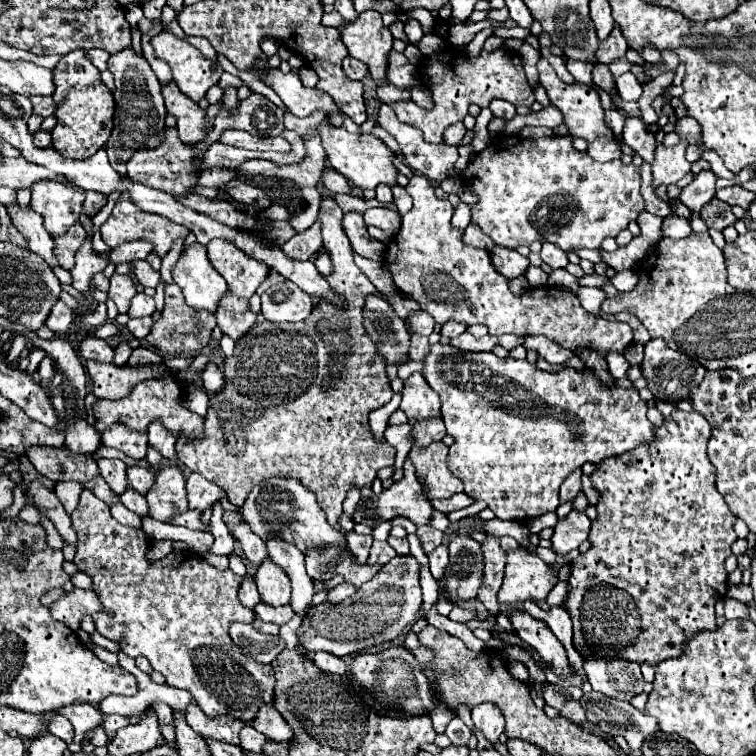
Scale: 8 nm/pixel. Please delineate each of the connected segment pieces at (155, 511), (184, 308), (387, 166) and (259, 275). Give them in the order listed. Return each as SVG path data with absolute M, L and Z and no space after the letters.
M163 466L157 472L155 484L147 492L149 516L161 522L167 522L171 516L187 510L187 492L185 476L177 466Z
M167 284L165 286L165 308L161 312L161 318L153 324L153 328L147 336L147 342L149 342L151 348L161 350L165 356L171 356L171 358L175 358L175 356L195 356L195 354L199 354L201 348L205 348L209 344L211 332L213 332L215 326L217 326L217 322L215 322L215 316L211 312L191 308L185 302L179 286L177 284Z
M323 120L317 126L321 144L325 148L327 158L335 166L337 172L341 172L345 178L349 178L359 188L377 188L377 184L395 186L397 180L397 168L393 166L393 152L373 134L349 134L345 128L335 128L329 124L329 120Z
M209 242L207 254L213 268L227 280L229 290L239 294L239 298L251 298L269 274L263 262L247 258L247 254L235 250L235 246L231 246L229 242Z

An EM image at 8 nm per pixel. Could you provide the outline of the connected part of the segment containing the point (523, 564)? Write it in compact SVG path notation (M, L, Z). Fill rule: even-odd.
M517 548L517 550L509 550L507 552L507 564L505 564L505 578L503 578L503 586L499 590L499 604L503 606L515 606L519 602L525 602L525 600L537 600L537 604L543 608L543 610L549 610L549 606L545 604L545 596L549 594L549 590L559 582L559 570L573 562L573 558L579 556L579 550L573 550L571 554L567 556L559 556L555 558L553 564L547 564L543 562L537 554L533 552L527 552L525 548Z

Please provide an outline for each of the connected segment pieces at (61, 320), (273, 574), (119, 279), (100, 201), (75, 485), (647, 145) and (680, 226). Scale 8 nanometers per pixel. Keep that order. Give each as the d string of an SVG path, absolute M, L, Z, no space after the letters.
M57 300L55 306L51 308L51 314L49 314L49 318L47 318L45 324L47 324L53 332L63 334L63 332L71 326L71 322L73 322L73 310L71 310L65 302Z
M265 560L257 574L255 574L255 582L261 594L261 600L265 604L271 606L285 606L289 604L289 596L291 596L291 584L287 574L275 566L271 560Z
M113 274L107 295L117 304L119 314L125 314L129 310L131 298L136 294L136 285L128 275Z
M85 192L85 204L83 204L83 208L85 208L87 216L93 216L95 212L99 212L105 206L105 202L107 202L105 196L95 194L95 192Z
M57 482L55 484L55 494L65 506L65 512L71 514L75 506L79 504L79 494L83 492L83 486L79 482Z
M629 118L625 122L625 130L623 130L623 140L625 144L629 144L635 154L639 154L645 162L651 162L653 152L655 152L655 136L653 132L649 132L647 124L641 122L639 118Z
M675 214L667 216L663 220L663 234L671 236L671 238L685 238L687 234L691 234L691 226L687 218L679 218Z

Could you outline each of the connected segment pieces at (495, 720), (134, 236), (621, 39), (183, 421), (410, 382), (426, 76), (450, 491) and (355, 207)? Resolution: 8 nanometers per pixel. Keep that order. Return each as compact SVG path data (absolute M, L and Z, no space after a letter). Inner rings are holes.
M483 702L475 708L471 708L471 718L473 718L473 724L477 726L477 730L481 730L489 742L497 742L499 736L503 734L505 718L503 718L499 706L495 706L491 702Z
M121 194L111 216L107 218L107 222L101 226L101 238L105 244L109 246L119 246L123 242L131 242L131 240L147 240L151 244L155 244L155 254L157 256L165 256L171 248L171 244L177 240L177 238L185 238L189 234L187 228L163 218L163 216L157 216L157 214L151 214L151 212L143 212L139 210L131 196L129 194Z
M615 26L613 28L613 32L609 34L609 38L607 40L603 40L601 44L599 44L599 48L597 48L597 60L599 60L599 64L611 64L613 60L619 60L621 56L625 56L625 52L629 50L629 46L627 46L627 40L625 40L625 36L623 36L623 32L621 32L621 28L619 26Z
M167 374L167 376L159 378L159 380L147 380L147 382L137 384L133 388L133 392L127 398L123 398L123 400L99 400L95 404L95 414L97 414L95 428L97 428L97 432L103 432L107 426L123 422L131 430L145 432L147 426L153 420L159 420L177 438L181 434L187 434L189 438L191 436L203 436L203 418L193 414L193 412L189 412L187 408L183 408L181 400L183 400L183 386L173 378L173 374Z
M415 372L405 380L403 388L403 400L401 400L401 410L415 420L431 418L435 414L441 414L441 400L435 390L425 382L425 378Z
M499 48L495 52L479 52L479 56L469 58L463 52L435 52L423 58L423 68L419 64L419 74L425 88L431 92L433 108L425 110L417 106L413 100L393 102L389 104L397 118L409 126L415 126L423 132L427 142L439 144L443 142L443 130L467 116L469 104L477 104L479 108L489 106L491 100L501 98L515 106L531 107L535 102L533 90L525 78L521 56L509 48Z
M433 442L427 447L413 447L409 458L419 474L425 476L429 498L451 498L463 492L463 482L447 466L449 448L442 442Z
M335 194L333 196L335 202L341 206L343 212L365 212L369 208L381 206L377 200L365 200L359 196L351 196L351 194Z

